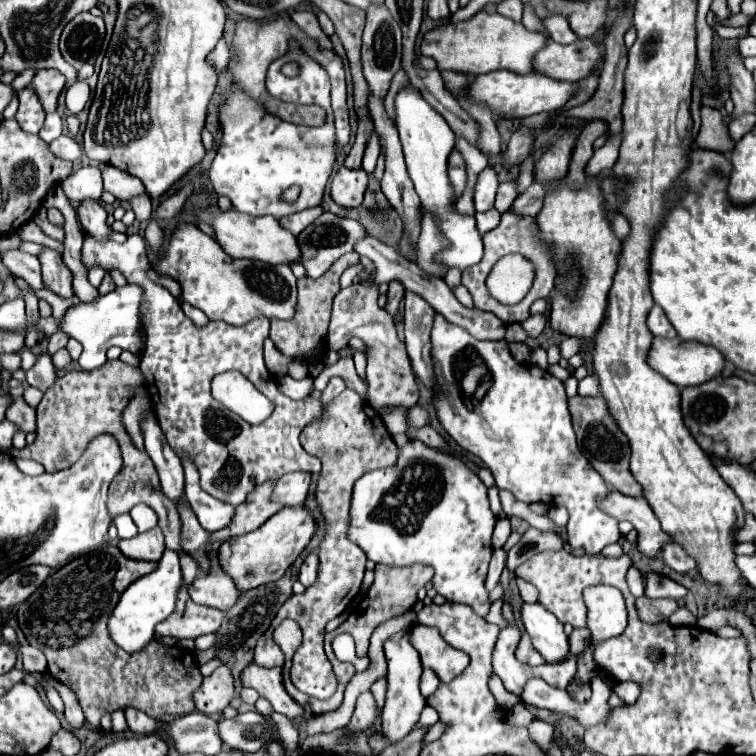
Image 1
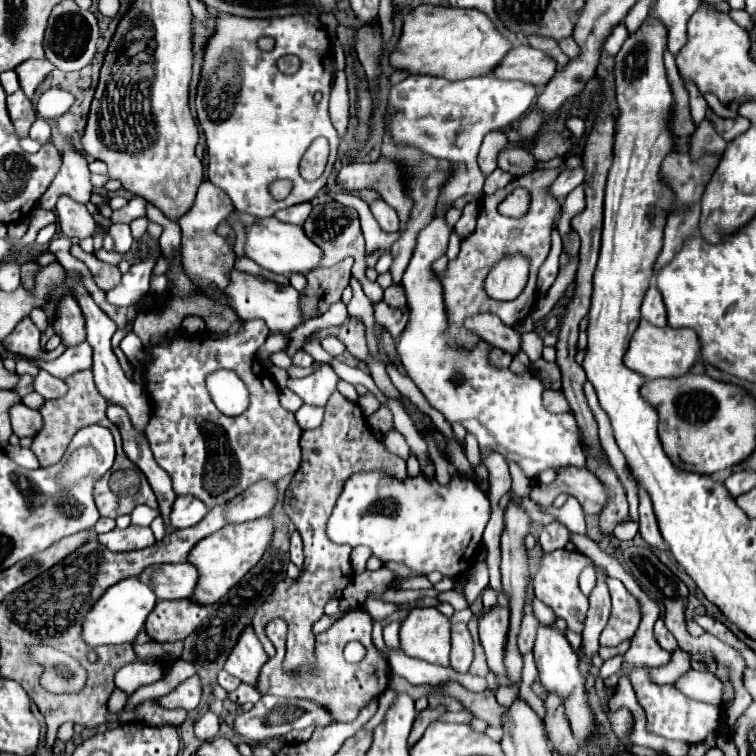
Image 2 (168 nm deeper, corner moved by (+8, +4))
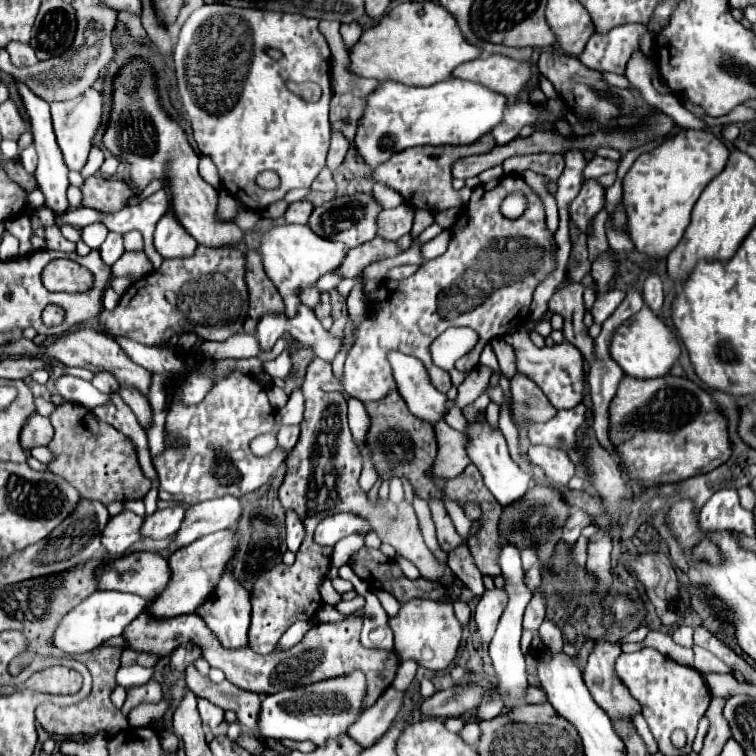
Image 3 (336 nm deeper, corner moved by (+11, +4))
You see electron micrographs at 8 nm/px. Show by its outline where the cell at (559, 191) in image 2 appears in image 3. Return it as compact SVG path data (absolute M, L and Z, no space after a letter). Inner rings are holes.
M593 156L593 158L587 162L587 166L583 168L583 178L585 178L585 180L591 180L591 178L597 178L597 176L615 172L615 170L617 170L617 162L607 160L607 158L601 158L601 156Z

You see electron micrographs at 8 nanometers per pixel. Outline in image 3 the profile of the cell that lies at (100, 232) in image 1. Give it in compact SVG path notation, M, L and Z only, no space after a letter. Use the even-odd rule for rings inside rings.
M89 88L87 92L83 92L81 96L77 96L73 100L51 104L51 118L53 118L57 144L63 152L63 160L69 170L81 172L81 168L85 166L89 150L91 150L91 138L93 138L93 134L99 126L99 120L101 120L101 108L103 108L101 94L95 88Z

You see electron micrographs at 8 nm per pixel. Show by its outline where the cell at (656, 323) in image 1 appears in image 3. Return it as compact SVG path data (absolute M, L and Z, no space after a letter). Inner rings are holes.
M657 274L647 276L647 280L643 284L643 300L653 312L661 310L661 306L663 306L663 286L661 286L661 280L659 280Z

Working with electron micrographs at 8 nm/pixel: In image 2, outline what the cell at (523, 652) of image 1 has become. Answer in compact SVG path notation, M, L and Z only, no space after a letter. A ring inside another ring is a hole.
M528 614L524 616L522 620L522 628L520 628L520 634L518 634L518 648L522 654L530 652L534 648L534 640L536 640L536 630L538 630L538 620L534 614Z

